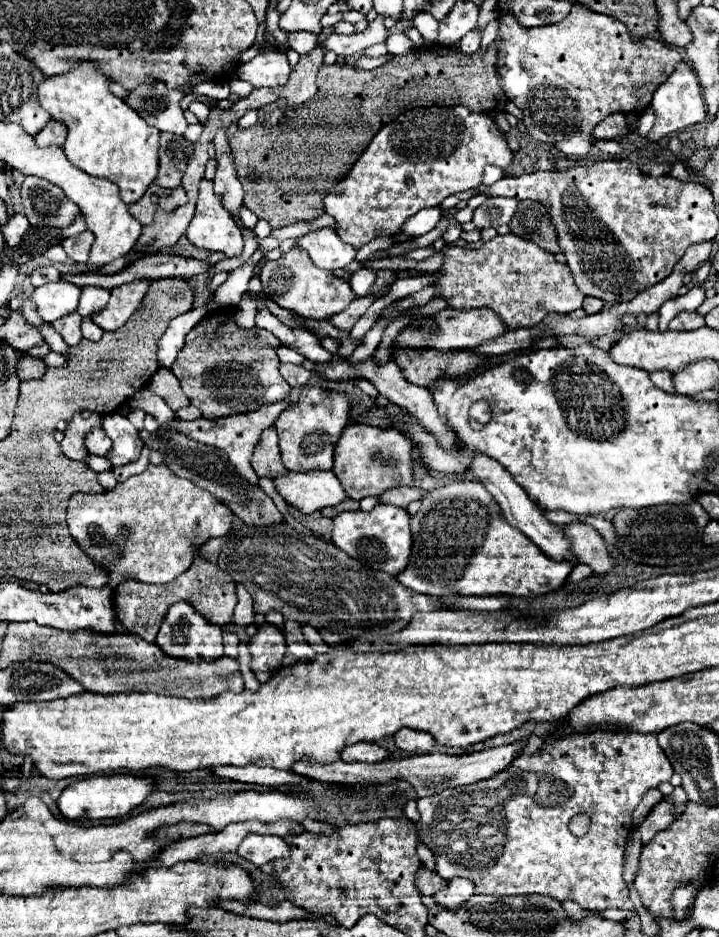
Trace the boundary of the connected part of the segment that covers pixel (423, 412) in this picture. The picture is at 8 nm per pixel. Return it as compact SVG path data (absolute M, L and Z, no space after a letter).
M305 360L305 362L303 362L303 366L305 366L307 370L315 370L315 368L317 368L317 370L319 370L325 378L329 378L329 380L367 378L369 382L373 382L373 384L375 384L375 388L379 390L379 394L383 394L383 396L387 396L387 398L389 398L389 402L393 402L393 404L397 404L397 406L405 408L407 412L411 412L411 414L419 420L419 424L421 424L421 426L425 426L429 434L433 434L433 438L439 442L439 446L441 446L443 450L459 450L459 438L455 438L455 432L451 430L451 426L445 426L445 422L439 418L437 406L433 404L433 398L431 398L431 390L427 390L427 388L423 388L423 386L415 386L415 384L407 382L407 380L403 378L403 374L401 374L401 370L399 370L399 366L397 366L395 362L391 362L391 360L389 360L387 364L377 366L373 360L367 360L367 362L363 362L363 364L357 364L357 366L353 366L353 364L349 364L349 362L339 362L339 364L335 364L335 366L323 366L323 364L315 366L315 362Z

